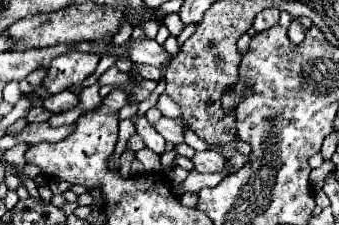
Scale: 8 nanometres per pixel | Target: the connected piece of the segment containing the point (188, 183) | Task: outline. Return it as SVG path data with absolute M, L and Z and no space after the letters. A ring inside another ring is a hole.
M190 171L188 179L182 183L184 191L200 191L204 187L214 187L216 183L220 183L226 175L206 175L206 173L198 173L198 171Z

